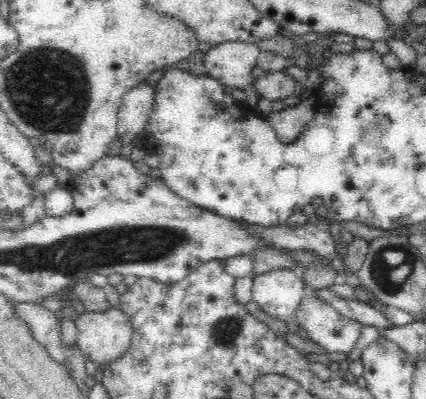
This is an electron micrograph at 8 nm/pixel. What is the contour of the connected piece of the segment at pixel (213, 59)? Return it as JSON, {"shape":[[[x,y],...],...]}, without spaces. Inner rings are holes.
{"shape":[[[227,42],[213,46],[205,52],[207,75],[220,81],[228,91],[252,88],[260,51],[258,44],[247,42]]]}

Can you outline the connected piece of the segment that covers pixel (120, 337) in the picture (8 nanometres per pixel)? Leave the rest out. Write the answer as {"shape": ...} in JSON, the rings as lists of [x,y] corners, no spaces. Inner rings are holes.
{"shape":[[[111,307],[110,310],[100,313],[87,312],[80,315],[80,318],[75,321],[75,325],[79,333],[76,344],[96,368],[104,368],[112,361],[122,358],[130,350],[133,331],[129,320],[120,308]]]}

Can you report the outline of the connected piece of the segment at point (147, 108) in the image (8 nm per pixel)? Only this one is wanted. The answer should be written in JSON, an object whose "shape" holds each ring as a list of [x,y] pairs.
{"shape":[[[141,81],[132,86],[118,106],[117,138],[125,146],[130,145],[136,134],[144,132],[155,101],[156,84]]]}

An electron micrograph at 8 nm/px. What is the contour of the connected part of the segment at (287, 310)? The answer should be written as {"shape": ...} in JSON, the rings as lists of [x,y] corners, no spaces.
{"shape":[[[270,270],[253,277],[253,300],[276,321],[294,320],[306,293],[304,282],[292,270]]]}

